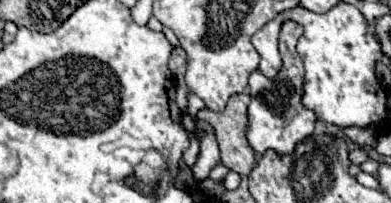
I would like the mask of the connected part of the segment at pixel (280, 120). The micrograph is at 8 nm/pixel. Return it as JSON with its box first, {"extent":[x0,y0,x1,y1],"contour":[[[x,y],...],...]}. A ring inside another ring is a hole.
{"extent":[246,20,318,154],"contour":[[[292,20],[284,22],[280,36],[278,36],[280,54],[284,58],[282,70],[274,78],[266,78],[262,72],[256,72],[256,70],[250,74],[248,90],[252,96],[252,102],[246,112],[246,116],[248,116],[246,138],[256,154],[266,152],[268,148],[278,150],[278,154],[290,154],[290,150],[294,150],[294,146],[302,138],[308,138],[310,132],[314,132],[314,124],[318,118],[312,110],[308,110],[302,104],[304,66],[302,66],[302,60],[296,52],[296,42],[300,36],[302,36],[302,26],[298,22],[292,22]]]}

